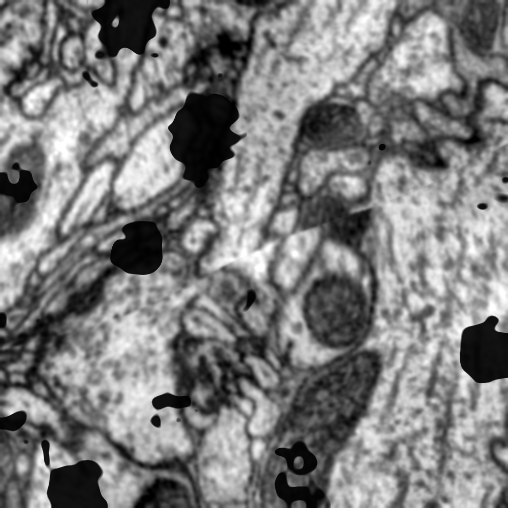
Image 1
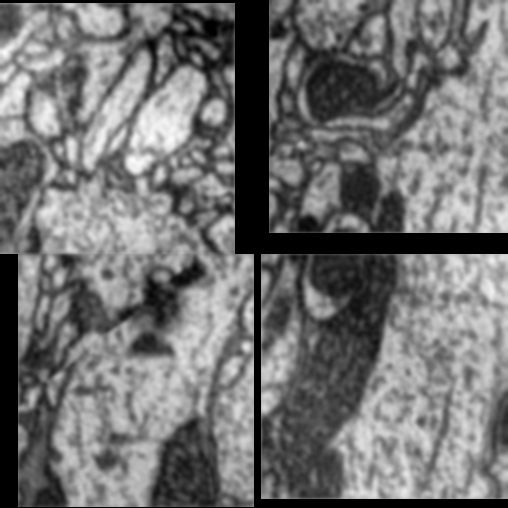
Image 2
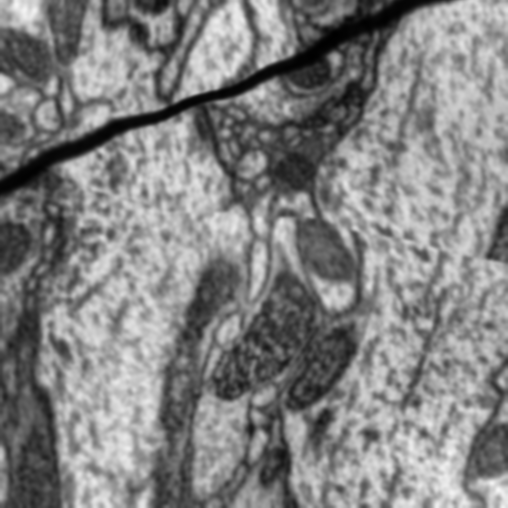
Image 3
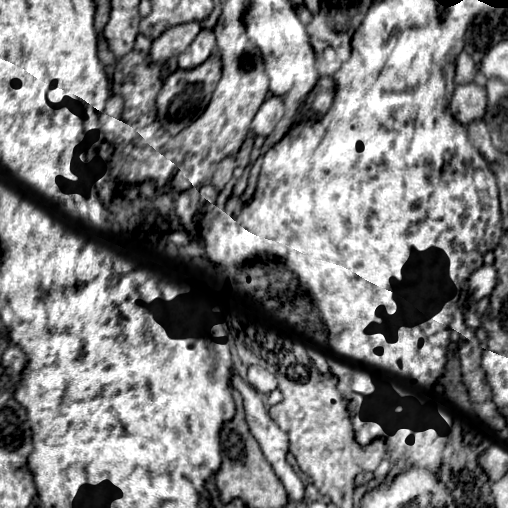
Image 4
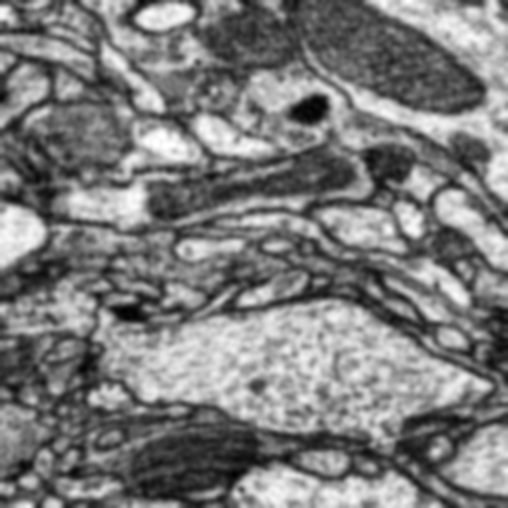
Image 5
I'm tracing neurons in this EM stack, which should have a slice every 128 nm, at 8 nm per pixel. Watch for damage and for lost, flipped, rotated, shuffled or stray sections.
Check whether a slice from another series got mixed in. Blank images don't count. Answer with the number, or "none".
5

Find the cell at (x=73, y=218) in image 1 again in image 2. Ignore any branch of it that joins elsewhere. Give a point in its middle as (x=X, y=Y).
(x=120, y=107)

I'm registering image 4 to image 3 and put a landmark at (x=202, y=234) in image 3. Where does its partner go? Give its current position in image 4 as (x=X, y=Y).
(x=283, y=258)

